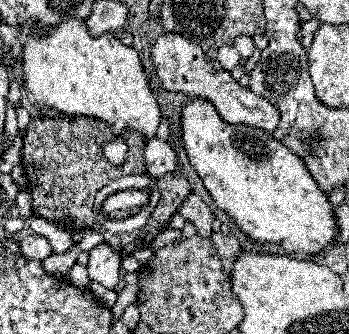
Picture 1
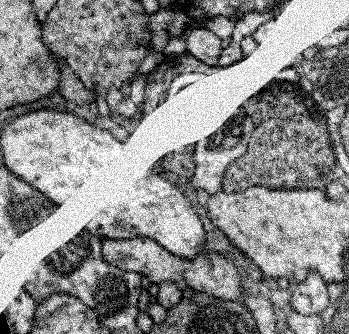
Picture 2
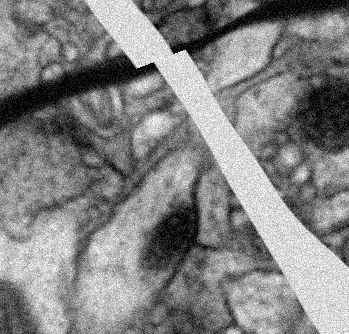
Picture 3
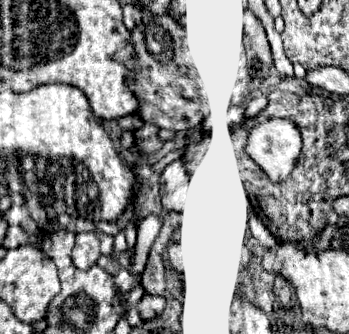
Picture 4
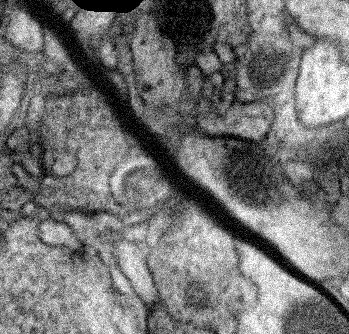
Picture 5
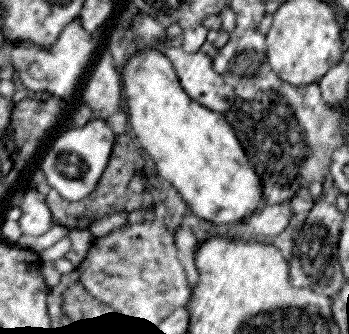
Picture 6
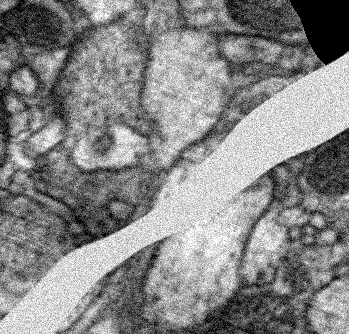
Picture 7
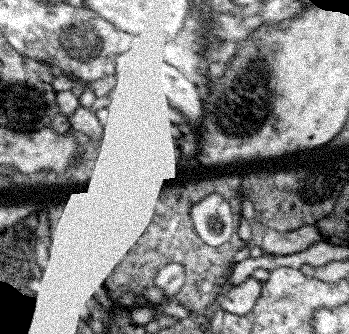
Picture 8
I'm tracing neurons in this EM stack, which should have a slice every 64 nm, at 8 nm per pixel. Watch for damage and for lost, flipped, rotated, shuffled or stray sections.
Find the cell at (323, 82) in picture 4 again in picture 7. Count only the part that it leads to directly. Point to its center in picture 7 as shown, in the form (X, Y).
(23, 81)

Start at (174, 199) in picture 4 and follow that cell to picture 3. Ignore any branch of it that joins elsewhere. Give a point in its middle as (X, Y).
(157, 124)

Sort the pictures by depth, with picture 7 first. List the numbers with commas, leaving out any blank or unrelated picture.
7, 6, 2, 1, 3, 5, 8, 4

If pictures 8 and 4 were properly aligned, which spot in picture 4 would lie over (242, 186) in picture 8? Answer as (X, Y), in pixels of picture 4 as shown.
(204, 123)

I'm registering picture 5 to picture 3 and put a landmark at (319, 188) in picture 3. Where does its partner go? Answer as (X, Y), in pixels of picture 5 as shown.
(243, 41)

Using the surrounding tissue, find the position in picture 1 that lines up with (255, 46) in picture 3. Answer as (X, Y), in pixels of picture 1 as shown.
(113, 64)

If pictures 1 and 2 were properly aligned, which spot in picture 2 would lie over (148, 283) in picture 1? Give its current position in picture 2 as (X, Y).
(145, 36)

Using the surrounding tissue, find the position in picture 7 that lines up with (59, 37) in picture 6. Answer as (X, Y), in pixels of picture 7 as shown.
(205, 25)

